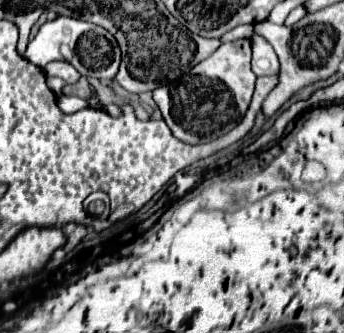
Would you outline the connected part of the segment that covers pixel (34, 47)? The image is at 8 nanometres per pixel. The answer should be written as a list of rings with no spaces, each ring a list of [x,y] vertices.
[[[58,16],[54,20],[48,20],[40,26],[34,40],[28,44],[28,50],[24,54],[32,64],[44,68],[52,60],[66,60],[70,62],[82,76],[92,76],[100,80],[112,80],[120,66],[120,48],[112,34],[108,34],[104,28],[78,20],[68,16]]]

